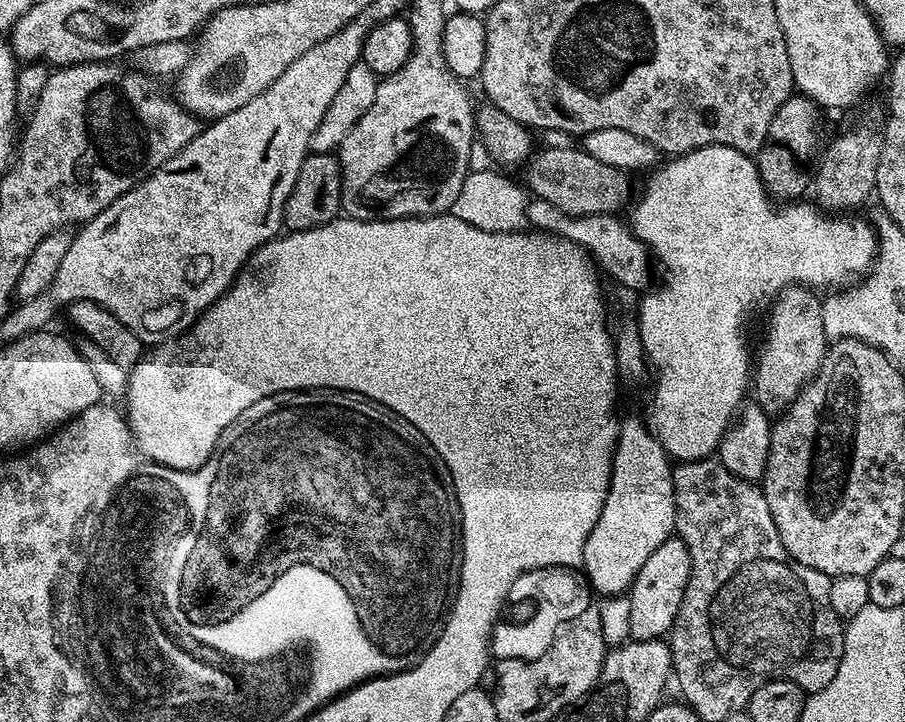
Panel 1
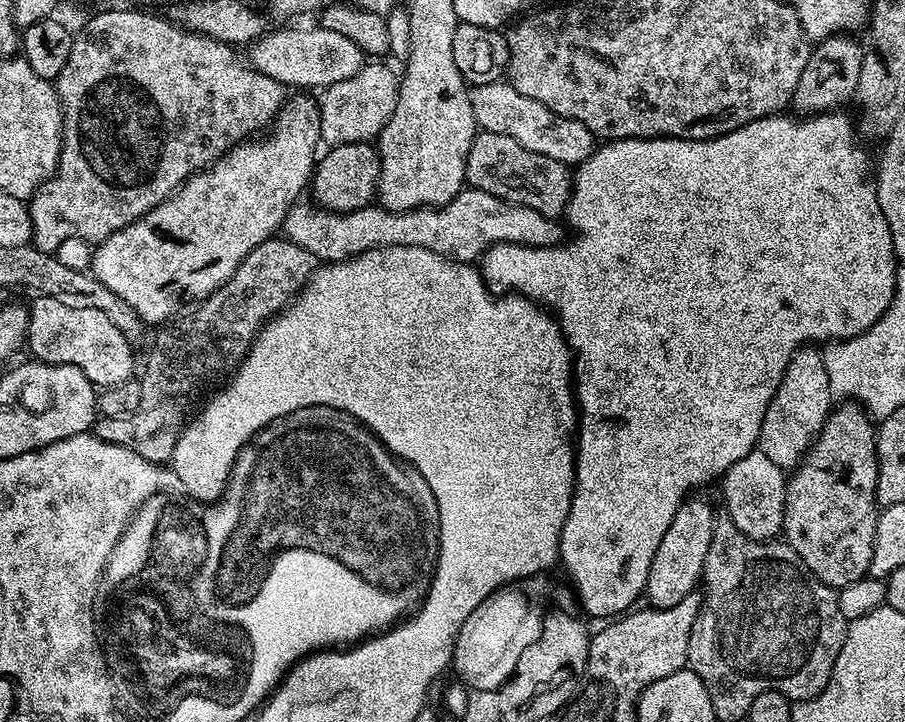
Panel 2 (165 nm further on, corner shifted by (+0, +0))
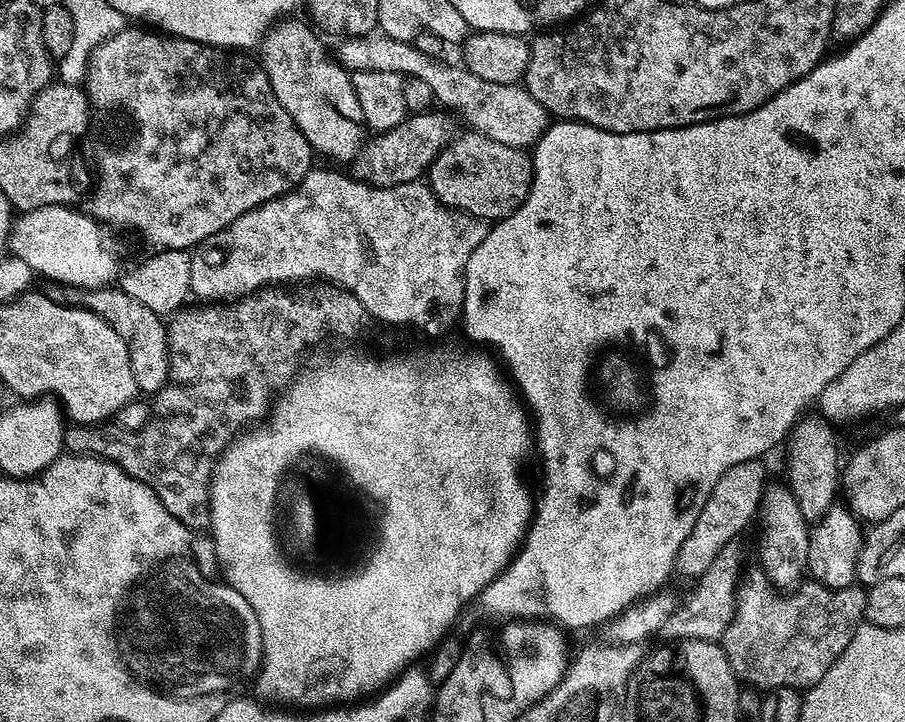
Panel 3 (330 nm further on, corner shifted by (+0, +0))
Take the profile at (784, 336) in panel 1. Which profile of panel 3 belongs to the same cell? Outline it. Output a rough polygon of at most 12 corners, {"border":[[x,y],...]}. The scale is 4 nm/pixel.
{"border":[[819,414],[786,437],[786,485],[808,522],[838,496],[836,436]]}

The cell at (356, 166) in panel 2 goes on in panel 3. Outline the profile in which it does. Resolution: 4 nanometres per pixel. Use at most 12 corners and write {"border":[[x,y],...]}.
{"border":[[443,111],[373,135],[351,175],[375,188],[419,181],[454,136]]}

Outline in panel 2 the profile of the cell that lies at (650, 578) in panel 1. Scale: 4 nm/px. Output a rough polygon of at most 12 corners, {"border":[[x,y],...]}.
{"border":[[685,499],[644,584],[669,608],[697,591],[717,513]]}

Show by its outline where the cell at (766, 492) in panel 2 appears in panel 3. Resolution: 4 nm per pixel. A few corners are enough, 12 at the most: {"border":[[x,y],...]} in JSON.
{"border":[[787,485],[757,507],[756,556],[767,583],[801,583],[808,521]]}

